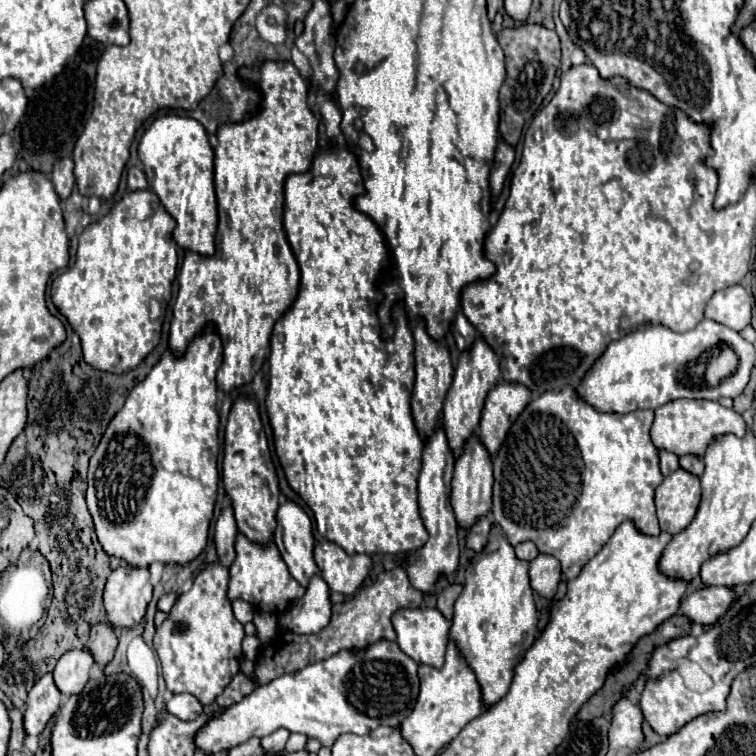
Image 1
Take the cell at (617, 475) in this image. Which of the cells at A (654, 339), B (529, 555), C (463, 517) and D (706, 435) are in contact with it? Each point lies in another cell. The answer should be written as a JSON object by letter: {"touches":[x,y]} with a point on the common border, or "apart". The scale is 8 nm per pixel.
{"A":{"touches":[606,412]},"B":{"touches":[531,542]},"C":{"touches":[492,486]},"D":{"touches":[650,434]}}

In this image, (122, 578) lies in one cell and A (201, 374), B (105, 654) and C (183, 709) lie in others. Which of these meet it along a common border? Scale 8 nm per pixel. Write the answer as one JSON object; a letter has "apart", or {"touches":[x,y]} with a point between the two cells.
{"A":{"touches":[134,567]},"B":{"touches":[109,626]},"C":"apart"}

